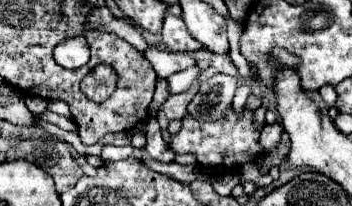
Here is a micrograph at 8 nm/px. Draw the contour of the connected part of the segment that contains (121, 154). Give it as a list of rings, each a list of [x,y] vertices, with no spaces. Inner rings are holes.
[[[104,145],[102,147],[102,161],[120,161],[120,159],[128,159],[134,155],[134,147],[116,147],[116,145]]]

